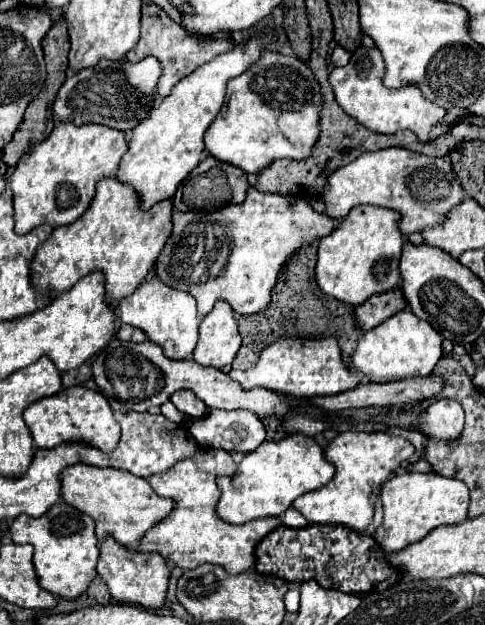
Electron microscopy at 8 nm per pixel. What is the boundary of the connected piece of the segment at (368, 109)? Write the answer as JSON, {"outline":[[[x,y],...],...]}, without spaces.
{"outline":[[[359,46],[351,54],[351,60],[347,66],[333,68],[329,74],[329,82],[335,92],[337,104],[359,124],[363,124],[365,128],[369,128],[377,134],[393,134],[397,130],[409,128],[417,134],[417,138],[421,142],[427,142],[431,130],[443,122],[447,110],[425,100],[417,86],[405,86],[405,88],[397,88],[397,90],[385,88],[383,74],[385,74],[385,60],[383,60],[379,48],[377,46],[373,46],[373,48]]]}

